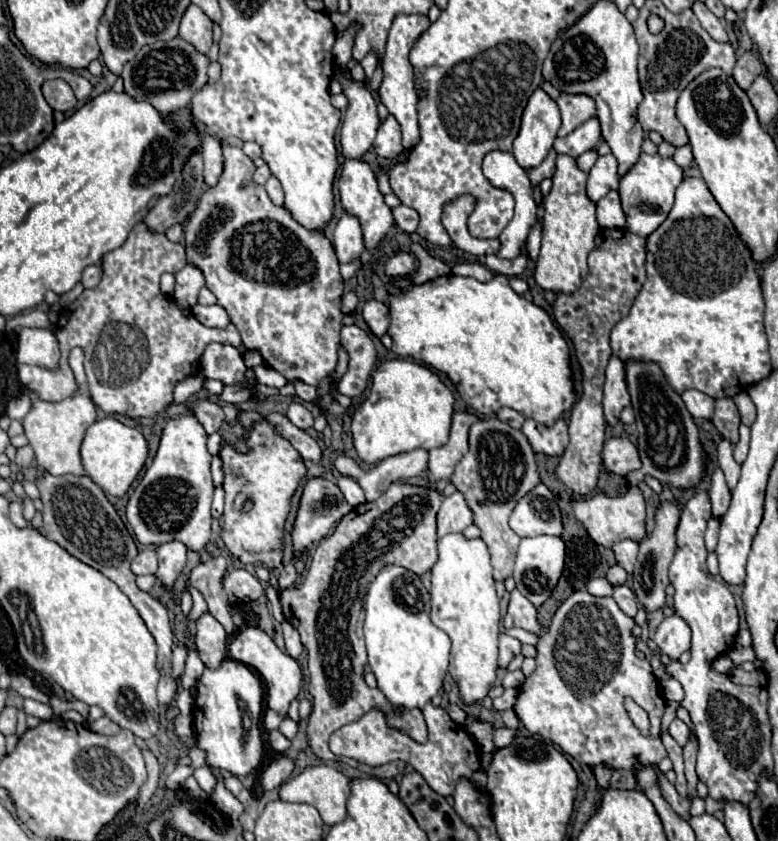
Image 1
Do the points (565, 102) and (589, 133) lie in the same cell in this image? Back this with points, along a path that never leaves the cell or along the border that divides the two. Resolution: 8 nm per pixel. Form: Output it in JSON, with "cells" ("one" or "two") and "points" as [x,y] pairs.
{"cells":"two","points":[[558,137],[568,136],[573,130],[587,122],[587,120],[596,117]]}

